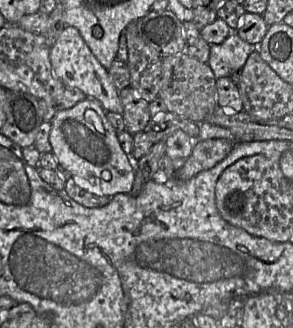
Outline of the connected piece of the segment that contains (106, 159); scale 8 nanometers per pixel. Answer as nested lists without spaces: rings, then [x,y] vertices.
[[[86,98],[71,108],[57,112],[51,120],[49,142],[59,165],[72,175],[74,182],[82,189],[98,196],[109,197],[131,192],[136,175],[134,161],[123,151],[116,130],[107,120],[104,108],[96,100]]]

